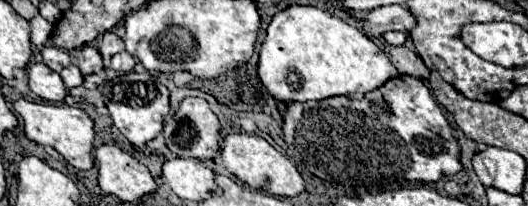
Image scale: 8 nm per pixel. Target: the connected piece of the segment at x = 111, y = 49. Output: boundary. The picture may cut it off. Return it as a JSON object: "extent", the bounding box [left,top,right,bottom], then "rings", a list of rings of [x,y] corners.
{"extent":[99,33,125,65],"rings":[[[105,33],[103,37],[101,37],[101,43],[99,43],[99,53],[101,53],[101,57],[103,57],[103,61],[105,61],[105,65],[109,65],[109,59],[115,55],[115,53],[121,53],[121,51],[125,51],[125,45],[123,45],[123,41],[115,35],[115,33]]]}

